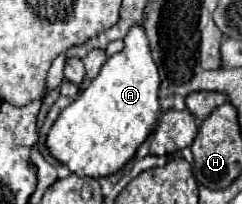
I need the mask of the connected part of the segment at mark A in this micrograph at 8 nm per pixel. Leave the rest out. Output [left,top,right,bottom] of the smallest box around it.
[47,24,159,180]

